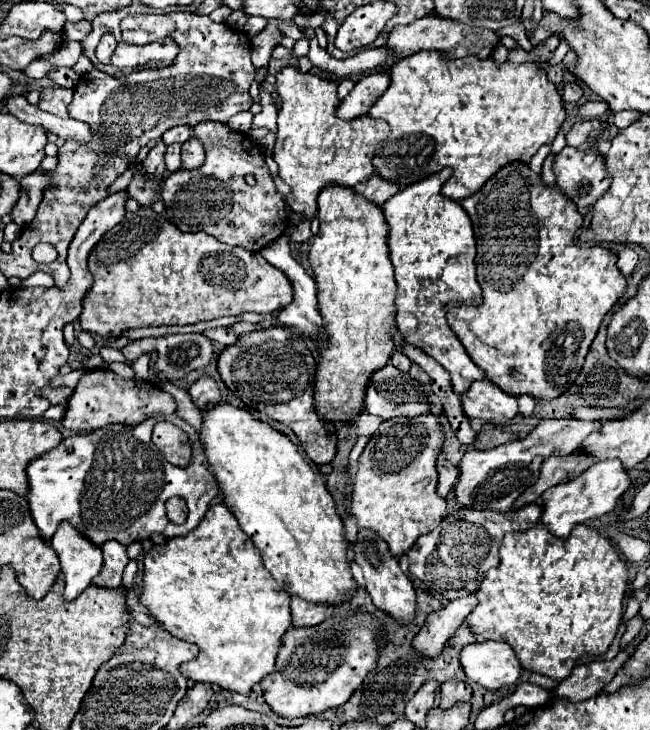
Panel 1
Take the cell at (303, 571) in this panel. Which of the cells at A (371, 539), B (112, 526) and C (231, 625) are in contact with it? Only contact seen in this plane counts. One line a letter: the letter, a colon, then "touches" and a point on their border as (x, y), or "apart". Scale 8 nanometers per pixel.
A: touches (350, 552)
B: touches (206, 463)
C: touches (251, 542)

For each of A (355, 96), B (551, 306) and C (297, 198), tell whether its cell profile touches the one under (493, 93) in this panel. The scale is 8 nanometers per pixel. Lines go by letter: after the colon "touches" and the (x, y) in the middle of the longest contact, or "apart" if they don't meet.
A: touches (382, 94)
B: touches (494, 174)
C: touches (380, 142)

